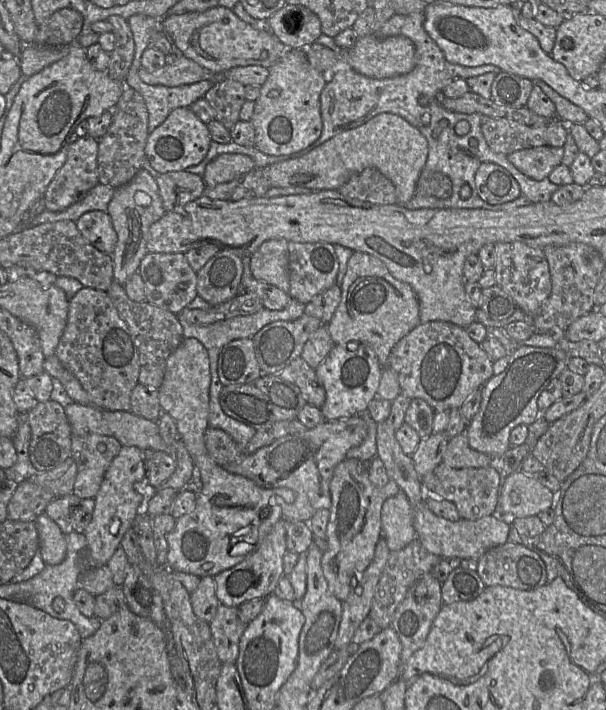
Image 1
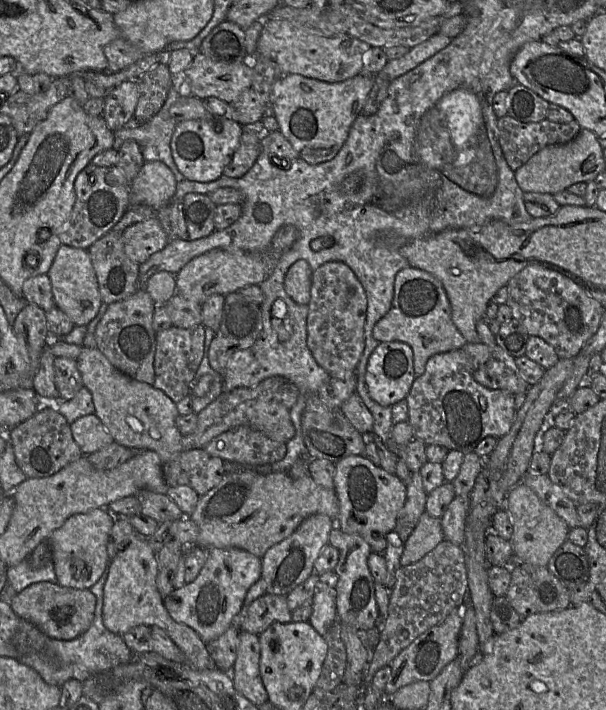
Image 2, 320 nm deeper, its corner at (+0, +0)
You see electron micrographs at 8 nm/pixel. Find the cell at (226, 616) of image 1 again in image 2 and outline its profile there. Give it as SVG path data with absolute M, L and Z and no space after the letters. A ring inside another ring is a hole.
M265 594L250 604L239 631L260 635L274 623L290 622L292 622L292 611L287 605L286 596Z

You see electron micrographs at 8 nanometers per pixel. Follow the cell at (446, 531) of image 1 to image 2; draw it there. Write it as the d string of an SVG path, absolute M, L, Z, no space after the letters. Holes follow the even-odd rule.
M348 456L335 463L335 468L334 492L339 503L339 528L345 534L362 537L373 553L383 553L406 502L405 483L364 456Z

